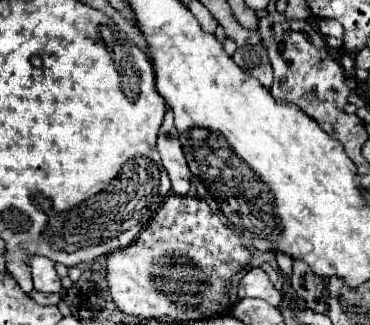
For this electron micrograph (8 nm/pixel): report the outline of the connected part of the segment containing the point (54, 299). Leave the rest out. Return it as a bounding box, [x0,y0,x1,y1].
[28,290,62,306]

